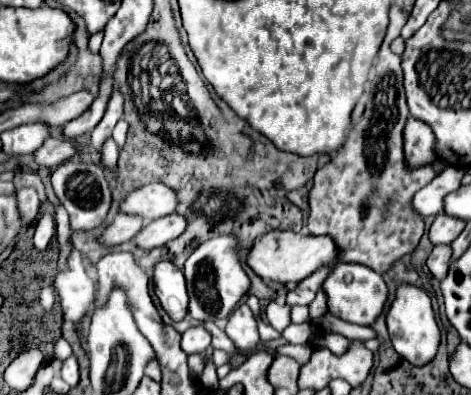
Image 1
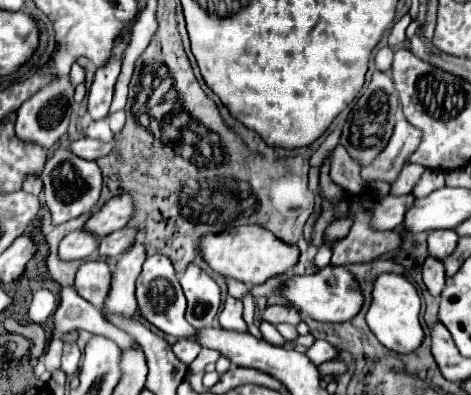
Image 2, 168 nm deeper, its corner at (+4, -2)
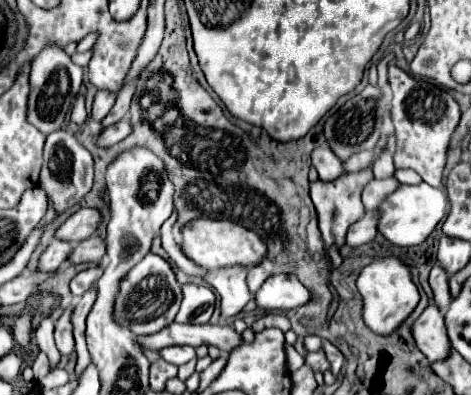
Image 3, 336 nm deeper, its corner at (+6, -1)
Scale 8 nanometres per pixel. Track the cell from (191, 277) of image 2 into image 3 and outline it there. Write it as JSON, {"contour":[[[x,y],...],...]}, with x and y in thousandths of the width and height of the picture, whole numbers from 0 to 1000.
{"contour":[[[391,722],[391,762],[374,797],[374,818],[442,818],[454,792],[459,752],[446,727],[433,722]]]}

